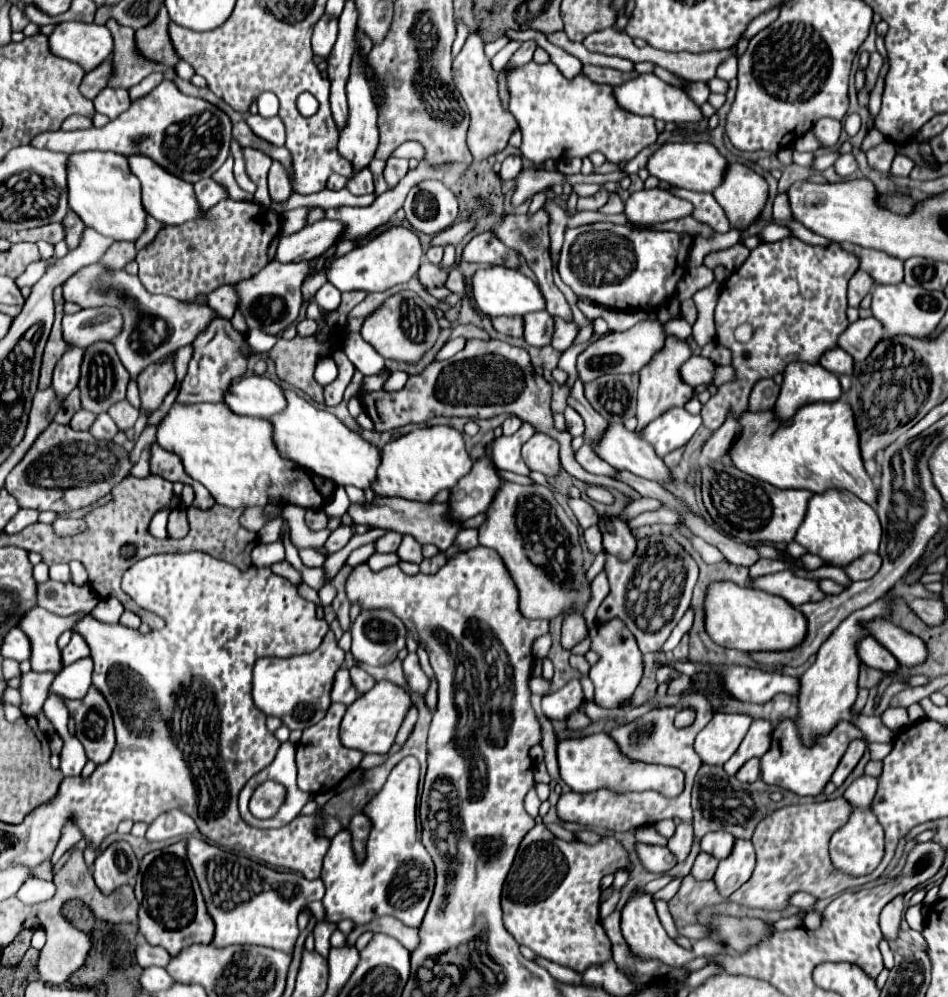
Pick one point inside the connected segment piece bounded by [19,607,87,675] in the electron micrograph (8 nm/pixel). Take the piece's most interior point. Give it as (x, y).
(44, 628)

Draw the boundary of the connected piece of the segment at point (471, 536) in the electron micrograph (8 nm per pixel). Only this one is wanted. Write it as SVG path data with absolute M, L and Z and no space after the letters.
M463 529L455 543L445 551L445 557L451 559L453 555L457 555L457 551L469 551L469 549L475 549L479 547L479 539L477 539L477 529Z

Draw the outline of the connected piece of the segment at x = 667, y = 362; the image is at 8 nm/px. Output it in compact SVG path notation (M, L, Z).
M669 335L665 339L665 349L661 349L661 353L657 353L657 357L653 357L653 361L649 365L645 365L645 369L641 369L641 383L639 383L639 399L637 399L637 431L641 431L649 421L653 421L655 417L659 417L661 413L665 413L671 407L683 407L691 397L695 397L695 389L691 385L685 385L685 381L681 381L681 365L691 357L691 347L685 339L679 339L675 335Z

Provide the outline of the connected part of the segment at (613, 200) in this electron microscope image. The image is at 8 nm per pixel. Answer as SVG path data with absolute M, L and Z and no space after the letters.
M609 191L609 199L607 203L599 209L603 215L615 215L615 213L623 213L623 201L615 191Z

